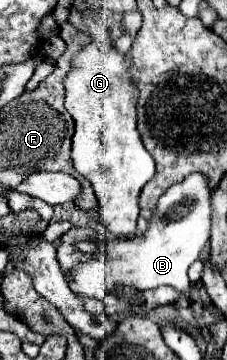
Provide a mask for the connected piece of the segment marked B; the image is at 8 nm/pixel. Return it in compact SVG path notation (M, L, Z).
M190 174L182 184L170 186L158 200L148 232L136 238L106 241L100 254L68 270L70 290L78 298L96 298L100 302L118 286L132 286L136 290L172 286L188 294L190 280L186 272L210 240L210 196L202 174Z

